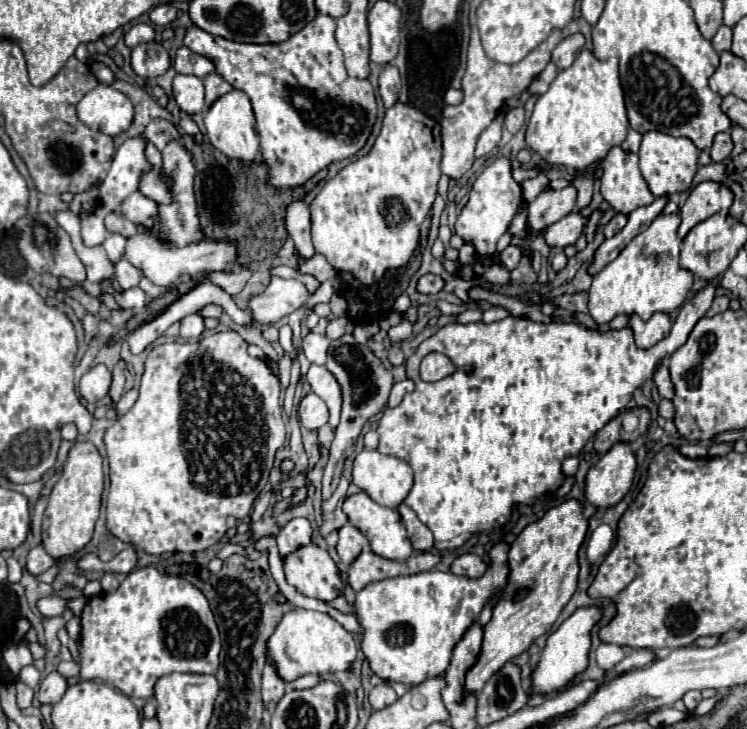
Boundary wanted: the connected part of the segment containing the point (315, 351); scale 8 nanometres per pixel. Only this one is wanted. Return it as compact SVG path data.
M312 331L302 339L304 355L308 357L308 361L312 361L316 365L324 365L326 363L328 347L330 347L330 341L324 335L318 335L318 333L312 333Z

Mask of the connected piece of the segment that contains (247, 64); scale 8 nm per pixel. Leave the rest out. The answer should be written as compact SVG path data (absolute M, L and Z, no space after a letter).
M318 13L316 19L310 21L300 33L276 45L236 43L224 37L210 35L196 25L188 27L184 33L184 45L188 49L208 57L220 77L224 77L234 89L240 89L250 97L260 133L260 153L268 167L268 183L278 191L300 187L318 171L326 169L330 163L354 157L368 141L376 123L378 105L374 87L370 85L370 81L352 79L346 73L342 51L334 39L334 29L336 21L328 15Z

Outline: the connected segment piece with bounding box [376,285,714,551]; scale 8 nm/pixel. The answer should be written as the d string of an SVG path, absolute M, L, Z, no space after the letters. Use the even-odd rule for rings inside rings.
M708 285L704 287L702 291L696 293L694 299L686 301L682 307L680 307L680 313L670 329L670 333L658 341L658 345L650 347L650 349L638 349L636 343L634 343L634 333L630 327L624 327L620 331L614 331L614 329L608 329L608 331L598 331L598 329L588 329L580 323L566 323L566 321L550 321L550 323L536 323L536 321L530 321L526 317L512 317L508 315L506 319L502 321L496 321L496 323L470 323L470 325L460 325L460 323L448 323L446 327L438 329L430 339L422 341L418 345L418 349L412 353L412 357L406 359L406 375L408 379L414 381L416 389L408 395L404 395L402 403L394 409L384 409L384 415L382 419L378 421L378 435L380 435L380 445L378 445L378 451L384 453L384 455L394 455L402 461L406 461L412 469L414 469L414 487L410 491L410 495L406 497L406 505L412 507L418 515L418 519L428 525L428 529L434 533L434 547L438 551L444 551L444 549L456 549L460 545L464 545L470 535L474 533L480 533L480 531L490 531L490 529L496 529L496 527L502 527L510 515L512 515L512 507L514 503L526 503L526 505L534 505L538 501L542 501L546 497L546 493L552 493L556 491L562 483L564 483L564 475L562 475L562 461L566 457L576 457L584 445L588 443L590 437L594 437L594 433L598 429L602 429L610 419L614 419L626 405L628 401L632 399L632 393L644 385L646 379L650 379L656 371L656 367L662 363L664 357L670 357L678 347L682 347L690 335L690 331L694 329L694 325L698 323L700 317L706 315L706 311L710 309L714 301L714 285ZM432 351L438 351L438 353L444 353L458 369L456 373L436 381L436 383L426 383L420 379L420 373L418 373L418 367L420 367L420 361L424 355L432 353Z

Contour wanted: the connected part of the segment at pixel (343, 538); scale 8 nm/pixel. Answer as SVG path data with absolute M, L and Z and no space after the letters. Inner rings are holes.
M346 523L338 531L338 547L336 549L338 549L338 555L346 567L358 557L358 553L362 553L364 547L368 547L368 541L354 525Z

